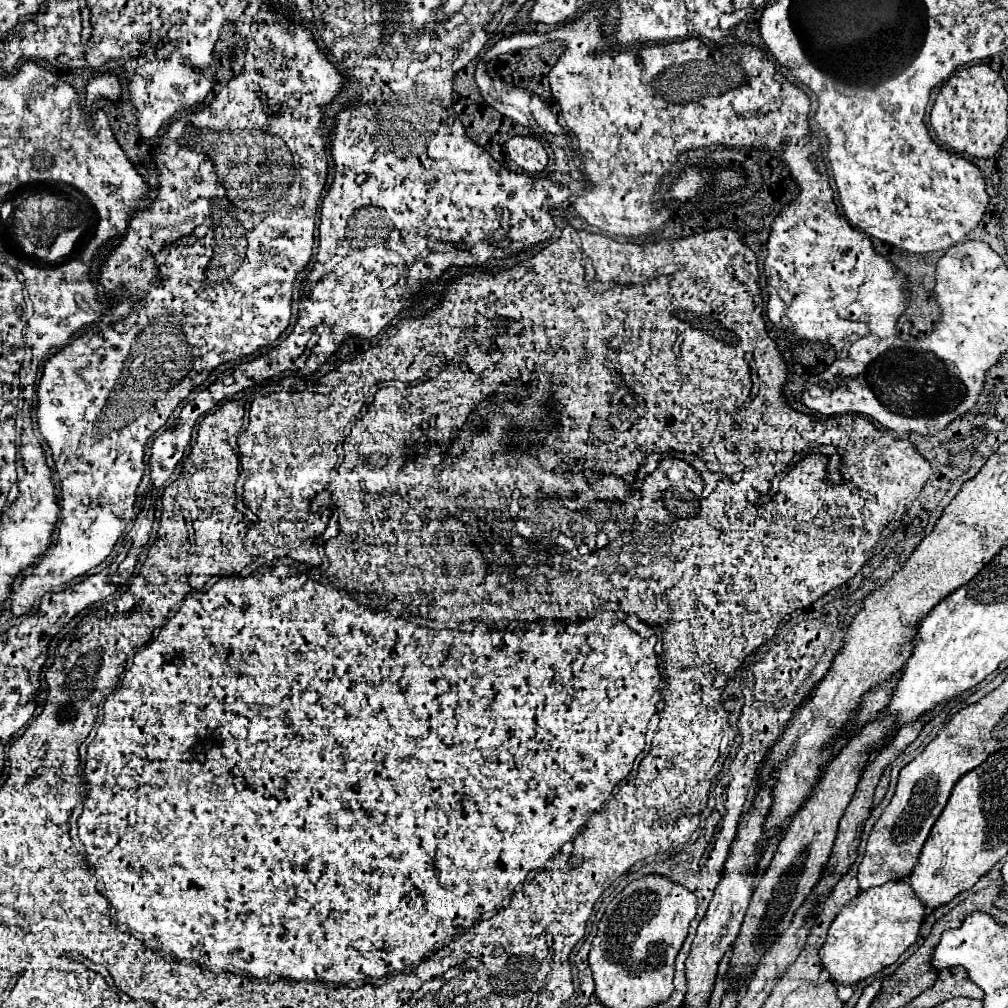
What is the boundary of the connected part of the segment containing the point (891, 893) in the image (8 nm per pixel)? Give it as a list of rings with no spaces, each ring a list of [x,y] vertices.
[[[892,880],[860,892],[840,910],[828,930],[826,946],[820,950],[822,966],[828,968],[832,980],[856,984],[866,976],[880,972],[884,966],[894,964],[898,956],[916,942],[926,906],[912,892],[914,890],[906,880]]]

